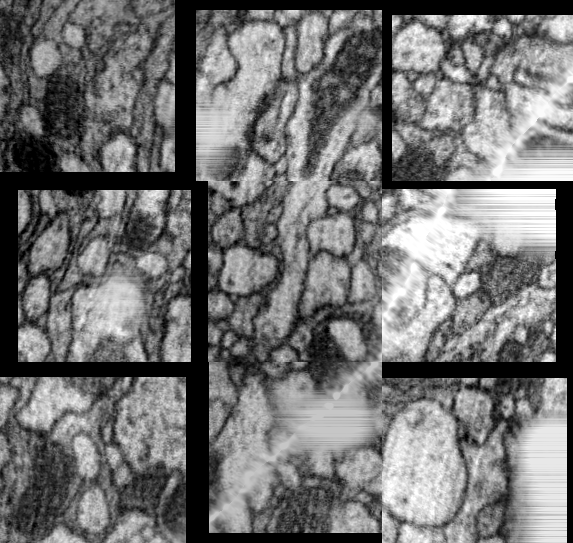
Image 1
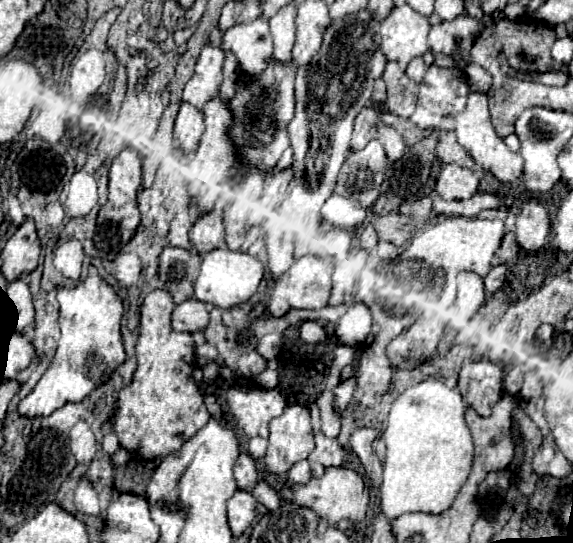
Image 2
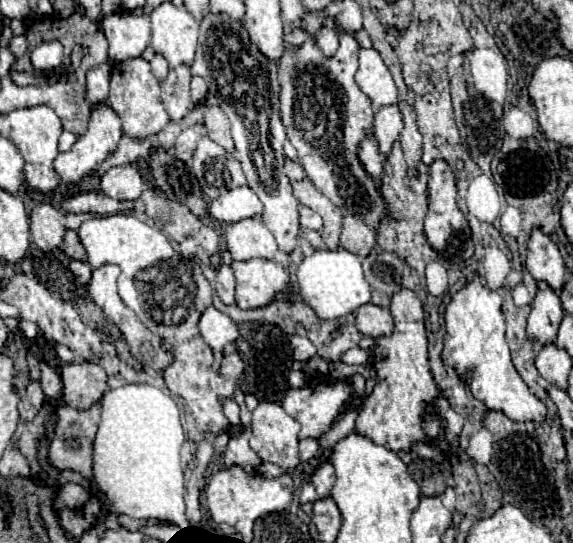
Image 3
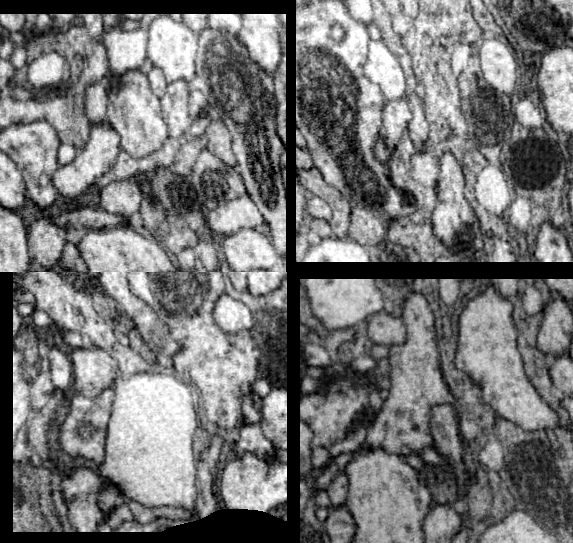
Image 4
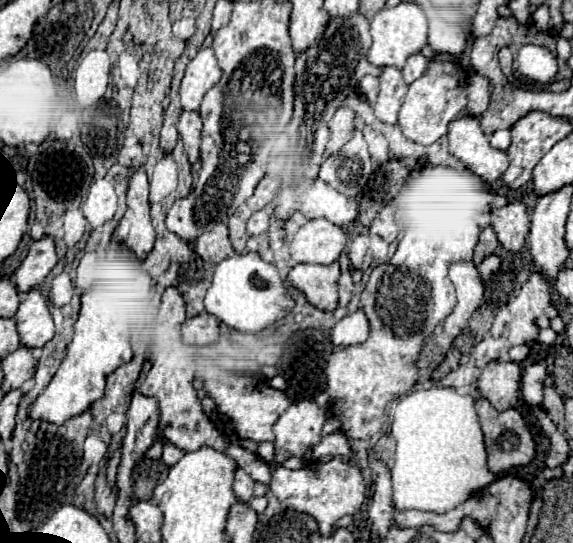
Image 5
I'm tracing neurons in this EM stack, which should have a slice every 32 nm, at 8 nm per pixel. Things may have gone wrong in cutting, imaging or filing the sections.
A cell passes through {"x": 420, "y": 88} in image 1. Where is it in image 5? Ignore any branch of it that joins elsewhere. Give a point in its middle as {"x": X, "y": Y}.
{"x": 415, "y": 66}

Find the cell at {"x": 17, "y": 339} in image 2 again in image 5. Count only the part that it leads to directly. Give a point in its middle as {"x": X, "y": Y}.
{"x": 17, "y": 367}

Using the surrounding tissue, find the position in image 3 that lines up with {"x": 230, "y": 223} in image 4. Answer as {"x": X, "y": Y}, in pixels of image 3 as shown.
{"x": 231, "y": 210}

